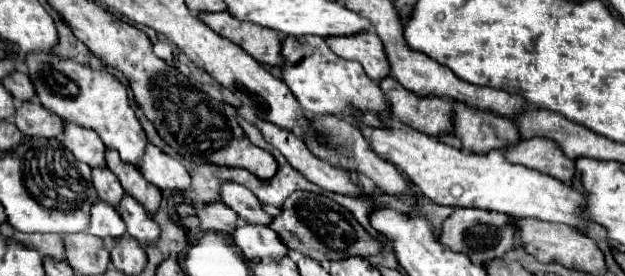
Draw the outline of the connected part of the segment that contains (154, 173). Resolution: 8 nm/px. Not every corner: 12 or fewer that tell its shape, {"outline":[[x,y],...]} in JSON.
{"outline":[[148,144],[140,172],[160,190],[190,188],[188,170]]}

